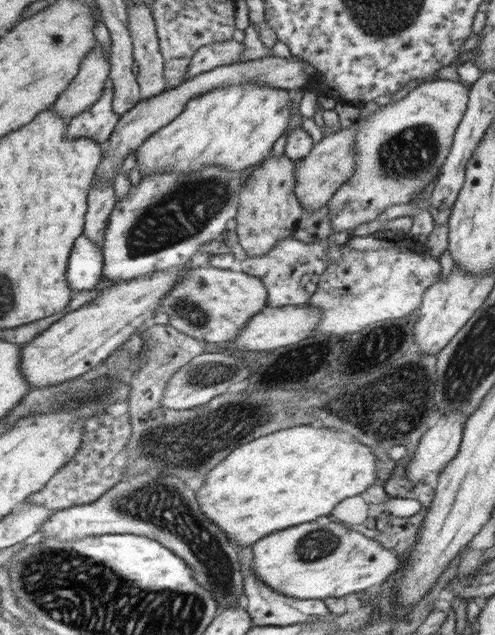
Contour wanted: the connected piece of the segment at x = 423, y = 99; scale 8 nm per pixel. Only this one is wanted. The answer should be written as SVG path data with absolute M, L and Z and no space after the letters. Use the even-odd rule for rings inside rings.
M434 78L420 83L402 99L380 106L367 119L358 121L354 173L326 205L326 218L332 224L334 233L345 232L352 236L356 226L376 220L388 206L409 203L412 196L437 178L448 156L455 128L464 114L467 98L468 88L459 81Z

